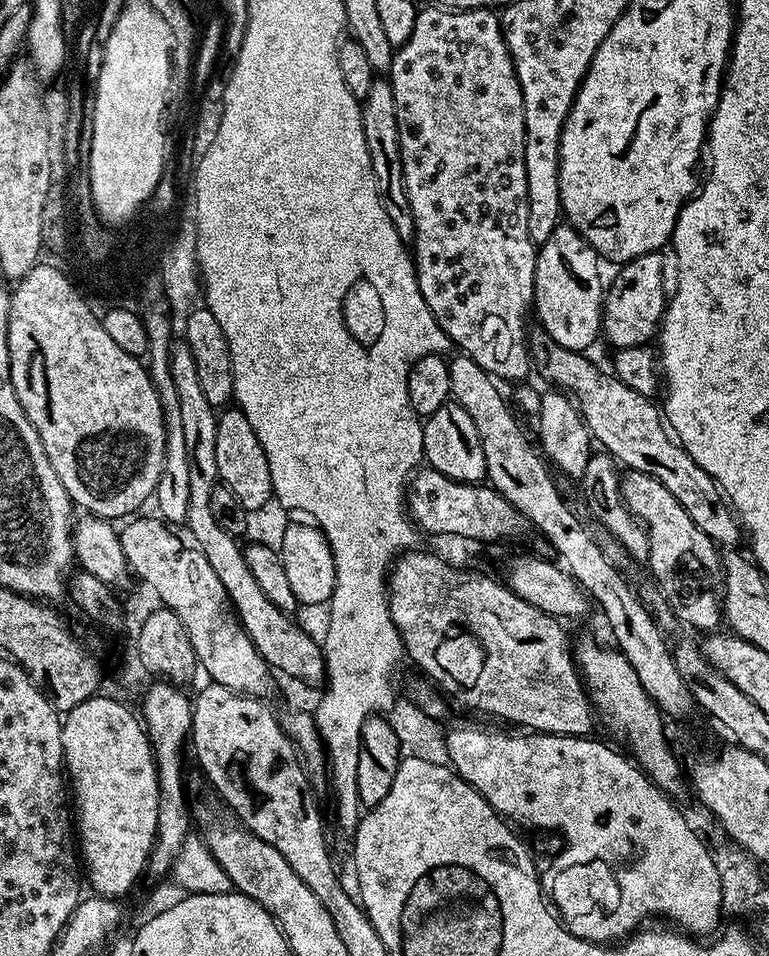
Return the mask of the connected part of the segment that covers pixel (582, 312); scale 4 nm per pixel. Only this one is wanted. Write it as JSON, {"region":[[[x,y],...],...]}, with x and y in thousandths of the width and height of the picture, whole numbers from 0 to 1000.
{"region":[[[730,232],[715,245],[715,249],[705,256],[701,256],[697,265],[697,281],[694,282],[694,331],[700,334],[701,342],[709,343],[726,358],[726,362],[741,365],[743,368],[754,370],[774,358],[775,351],[783,347],[783,323],[785,320],[785,311],[788,309],[787,294],[780,294],[780,280],[783,276],[782,269],[776,268],[775,263],[744,240],[743,234]]]}

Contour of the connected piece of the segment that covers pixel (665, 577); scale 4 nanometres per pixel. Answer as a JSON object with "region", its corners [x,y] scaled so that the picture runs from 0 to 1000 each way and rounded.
{"region":[[[813,493],[806,499],[806,516],[817,532],[843,556],[845,575],[840,593],[848,597],[852,614],[862,619],[875,645],[900,657],[931,659],[939,653],[939,616],[941,592],[939,577],[931,566],[925,565],[897,542],[897,538],[845,496]]]}

